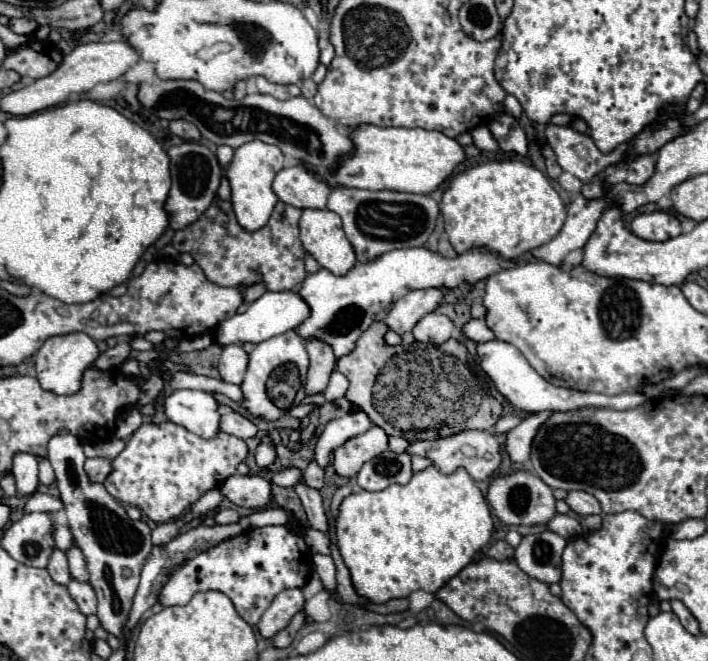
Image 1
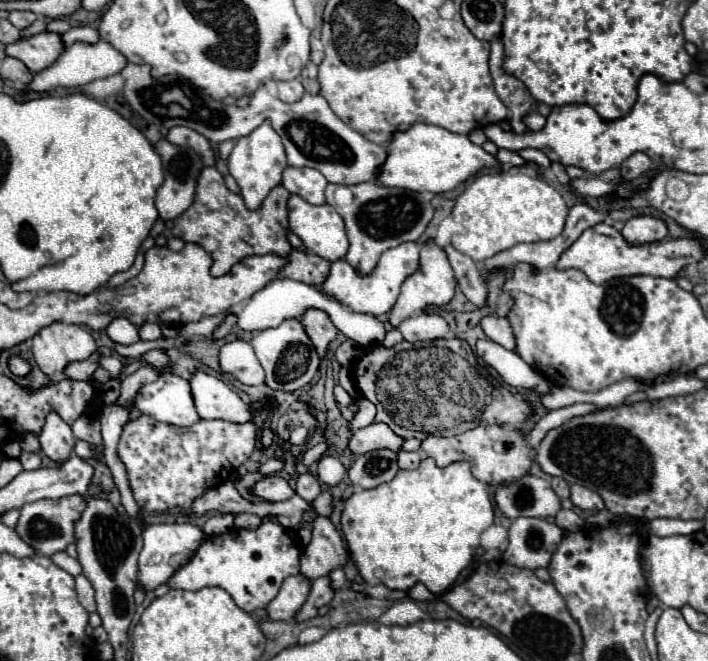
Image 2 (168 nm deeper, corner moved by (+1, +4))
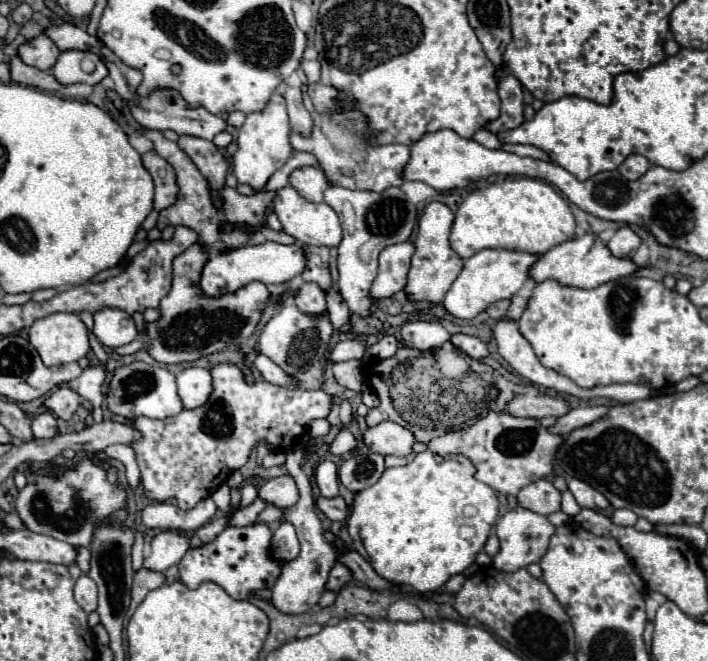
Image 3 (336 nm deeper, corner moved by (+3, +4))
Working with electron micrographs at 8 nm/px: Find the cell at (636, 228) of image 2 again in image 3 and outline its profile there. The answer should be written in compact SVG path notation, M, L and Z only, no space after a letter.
M628 226L620 228L610 240L608 240L608 250L616 256L616 258L632 258L634 252L638 250L638 246L642 244L642 240L638 238L638 234L634 230L630 230Z

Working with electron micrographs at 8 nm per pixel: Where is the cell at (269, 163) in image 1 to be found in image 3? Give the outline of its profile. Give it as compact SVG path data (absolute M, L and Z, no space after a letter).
M274 94L268 102L268 106L262 112L254 112L246 116L246 122L238 130L238 150L232 156L234 158L234 174L240 184L250 184L256 190L260 190L268 178L284 166L284 162L290 158L292 146L290 146L290 122L286 114L286 102L282 94Z

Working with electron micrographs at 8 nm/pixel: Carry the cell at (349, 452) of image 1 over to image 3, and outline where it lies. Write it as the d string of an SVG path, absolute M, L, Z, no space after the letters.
M382 422L364 432L364 444L382 456L410 456L414 442L414 434L396 422Z

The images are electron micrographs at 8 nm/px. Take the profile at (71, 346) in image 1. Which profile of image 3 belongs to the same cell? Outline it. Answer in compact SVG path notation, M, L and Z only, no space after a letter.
M50 314L28 328L28 340L46 366L78 362L90 350L88 328L78 314Z

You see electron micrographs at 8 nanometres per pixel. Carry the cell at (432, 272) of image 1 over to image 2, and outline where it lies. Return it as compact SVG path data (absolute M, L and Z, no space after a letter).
M404 242L404 244L400 244L392 250L386 250L380 256L372 274L356 274L356 270L352 270L352 266L348 266L348 262L344 262L344 260L332 262L330 274L324 278L324 282L318 288L328 298L340 302L342 306L350 308L352 312L382 316L382 314L392 310L392 306L396 304L396 298L400 294L402 282L410 274L414 274L418 268L420 268L420 248L418 248L418 244L416 242Z

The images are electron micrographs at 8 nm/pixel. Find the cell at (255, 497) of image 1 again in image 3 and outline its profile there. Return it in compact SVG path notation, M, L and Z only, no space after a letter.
M284 474L284 476L264 482L258 490L258 496L278 508L290 508L298 502L298 488L292 476Z

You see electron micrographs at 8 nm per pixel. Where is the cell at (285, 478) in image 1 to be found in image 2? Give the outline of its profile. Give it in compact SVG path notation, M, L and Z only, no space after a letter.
M322 442L322 444L318 444L318 446L314 446L314 448L308 448L308 452L304 454L302 464L304 464L304 466L310 466L310 464L312 464L312 462L316 462L324 452L326 452L326 444L324 444L324 442Z

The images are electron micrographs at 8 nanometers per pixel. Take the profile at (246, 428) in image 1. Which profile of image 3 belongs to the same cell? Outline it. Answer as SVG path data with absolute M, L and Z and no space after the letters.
M184 368L176 376L176 386L178 386L178 396L184 404L184 408L192 410L202 406L210 392L212 392L212 378L210 372L204 368Z

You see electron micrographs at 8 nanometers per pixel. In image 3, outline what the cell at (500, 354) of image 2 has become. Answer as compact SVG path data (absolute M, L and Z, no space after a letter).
M454 334L454 336L450 338L450 342L452 342L458 350L462 350L466 356L470 356L470 358L474 358L474 360L482 360L482 358L488 356L486 344L484 344L480 338L476 338L476 336Z

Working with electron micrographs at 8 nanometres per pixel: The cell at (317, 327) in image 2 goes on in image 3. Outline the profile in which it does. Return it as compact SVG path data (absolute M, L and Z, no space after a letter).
M304 282L294 294L294 304L308 314L322 314L326 310L326 294L314 282Z

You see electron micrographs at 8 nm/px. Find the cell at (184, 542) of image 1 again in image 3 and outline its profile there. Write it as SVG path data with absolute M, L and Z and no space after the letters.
M172 530L160 532L152 540L152 554L144 560L144 564L150 570L164 572L166 568L178 564L188 548L190 546L188 546L188 538L186 536L182 536L178 532L172 532Z

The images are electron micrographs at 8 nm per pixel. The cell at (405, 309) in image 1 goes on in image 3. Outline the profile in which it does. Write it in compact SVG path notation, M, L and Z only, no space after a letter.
M430 202L424 208L424 212L418 220L418 234L416 234L416 240L414 240L416 252L412 256L412 266L410 266L410 272L408 272L408 284L404 288L404 292L412 300L430 300L434 304L442 302L450 284L460 274L460 270L464 266L464 260L448 244L452 222L454 222L454 214L446 204Z

